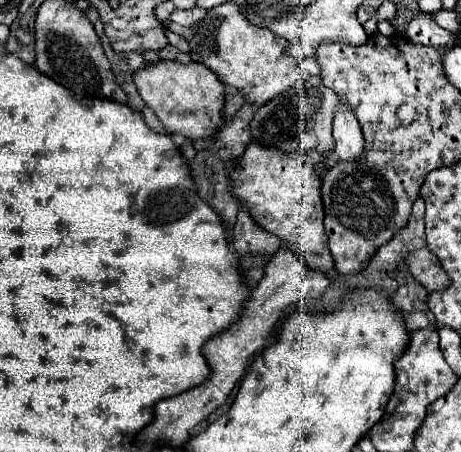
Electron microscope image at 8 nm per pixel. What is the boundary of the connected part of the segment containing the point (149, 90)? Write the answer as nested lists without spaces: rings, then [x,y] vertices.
[[[159,61],[155,65],[139,69],[133,79],[143,101],[149,109],[155,111],[169,133],[181,133],[187,139],[209,139],[223,127],[225,85],[205,65]]]

